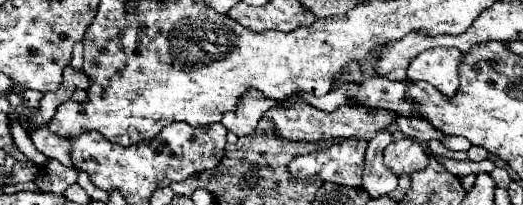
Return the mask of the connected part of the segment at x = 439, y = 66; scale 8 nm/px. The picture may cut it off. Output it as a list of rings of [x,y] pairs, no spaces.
[[[431,48],[415,56],[407,69],[407,78],[429,82],[441,94],[453,96],[459,88],[461,58],[463,54],[455,48]]]

